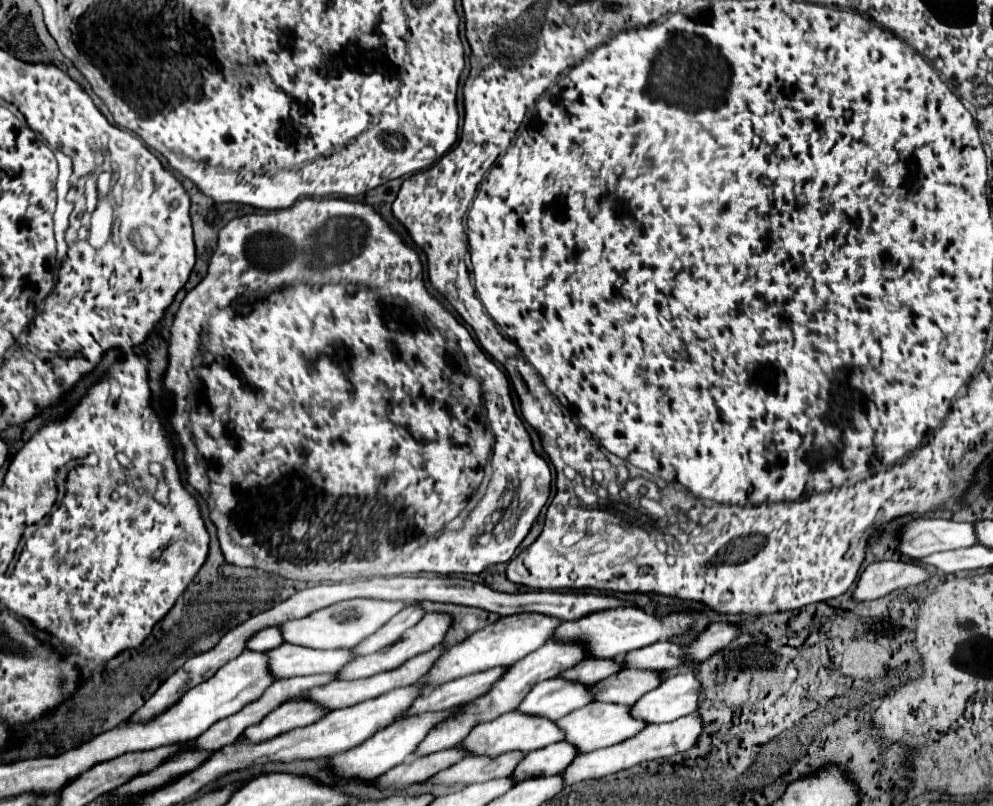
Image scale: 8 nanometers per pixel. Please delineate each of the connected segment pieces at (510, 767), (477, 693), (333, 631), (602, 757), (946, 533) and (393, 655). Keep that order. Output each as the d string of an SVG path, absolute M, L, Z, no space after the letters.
M503 753L503 757L465 757L457 765L443 769L435 777L431 777L431 781L447 783L447 785L453 783L469 785L469 783L483 783L497 777L507 777L509 773L515 771L515 765L523 761L523 755L527 753L507 753L507 755Z
M499 665L499 669L489 669L487 673L471 673L471 677L459 677L455 681L447 681L429 691L427 695L419 697L407 715L423 711L439 711L473 701L473 697L481 697L483 693L487 693L487 689L491 689L491 685L499 677L503 677L503 669L507 669L507 665L503 667Z
M349 599L339 601L331 607L325 607L301 621L287 621L281 625L283 639L287 643L315 647L315 649L337 649L337 647L355 647L363 639L371 637L371 633L379 631L395 613L405 607L405 601L379 601L379 599Z
M693 713L681 719L675 719L671 723L659 723L659 725L649 725L645 731L641 731L639 735L635 735L629 741L623 741L619 745L613 747L605 747L605 749L597 749L591 753L583 753L577 755L575 761L571 763L571 767L567 767L567 771L563 771L563 777L567 779L567 785L577 783L577 781L587 781L587 779L601 779L607 775L613 775L617 771L625 771L631 769L643 761L653 761L653 759L665 759L683 751L689 751L691 747L697 745L697 739L703 733L703 719Z
M951 519L911 521L901 537L901 551L913 559L973 545L977 545L973 523L957 523Z
M427 613L415 627L411 627L395 645L389 645L389 647L383 647L381 651L377 653L371 653L371 655L365 655L365 657L357 657L351 661L351 665L345 665L337 675L343 679L361 679L361 677L371 677L371 673L381 673L385 669L395 669L397 665L405 663L409 657L415 657L419 653L425 653L429 649L433 649L435 645L439 645L447 631L449 631L449 625L451 625L451 617L447 617L447 613Z

